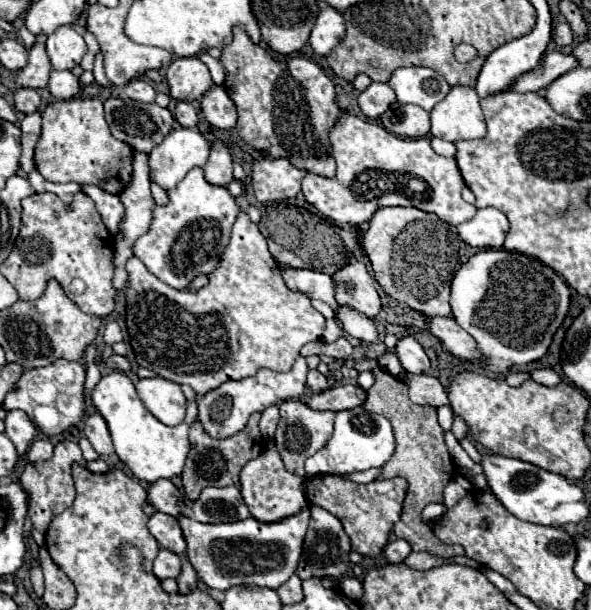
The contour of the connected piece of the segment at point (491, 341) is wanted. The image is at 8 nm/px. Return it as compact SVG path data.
M483 249L477 251L479 255L469 257L467 263L461 265L457 271L453 283L451 283L451 307L455 313L457 323L477 341L479 351L489 359L487 365L481 365L483 369L489 369L493 373L509 371L511 367L521 367L527 363L533 363L541 359L553 339L553 333L561 325L567 309L569 309L569 287L567 283L545 265L545 277L543 277L543 263L515 253L515 251L503 251L503 249Z

